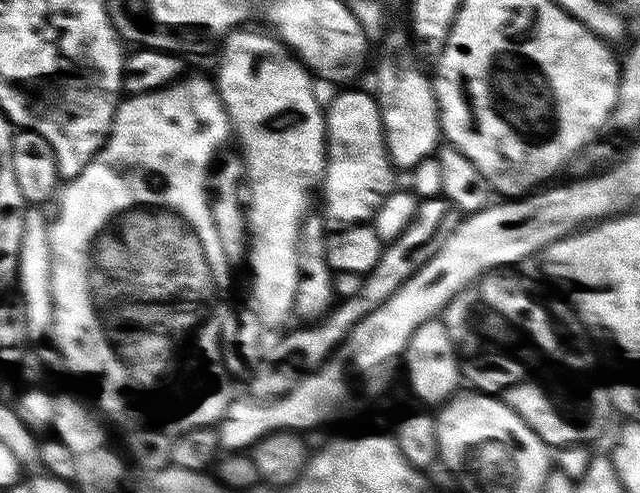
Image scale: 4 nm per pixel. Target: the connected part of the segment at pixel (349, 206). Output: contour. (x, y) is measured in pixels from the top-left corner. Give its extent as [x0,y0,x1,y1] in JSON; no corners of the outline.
[321,91,396,225]

